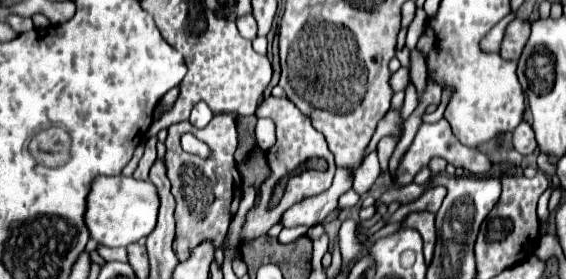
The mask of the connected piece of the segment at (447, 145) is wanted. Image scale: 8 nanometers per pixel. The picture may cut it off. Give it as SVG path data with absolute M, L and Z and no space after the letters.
M440 119L438 123L422 123L422 125L420 125L420 129L418 129L414 141L412 141L412 145L410 145L408 151L404 153L400 165L398 165L396 173L394 173L394 185L396 185L396 187L410 185L412 179L414 179L414 175L416 175L424 165L428 165L428 161L430 161L432 157L442 157L442 159L446 159L448 163L452 163L454 167L464 167L464 163L466 163L466 171L470 171L472 175L482 175L482 173L486 173L486 171L490 169L490 159L488 159L488 155L484 155L480 149L464 147L464 145L454 137L454 133L452 133L452 129L450 129L450 123L448 123L446 119Z

